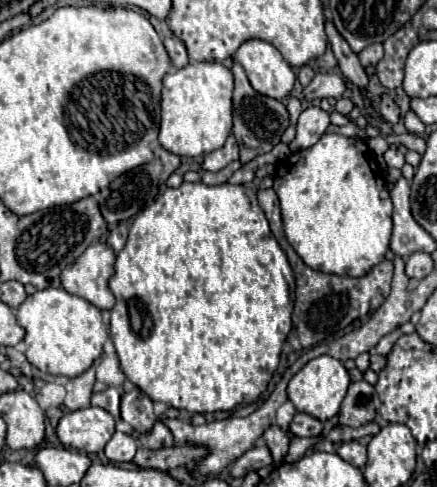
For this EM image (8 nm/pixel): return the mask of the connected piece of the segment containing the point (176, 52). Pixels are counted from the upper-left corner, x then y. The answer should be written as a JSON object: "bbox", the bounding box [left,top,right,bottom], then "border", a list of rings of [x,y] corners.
{"bbox":[162,38,188,68],"border":[[[164,38],[162,42],[164,42],[164,48],[170,56],[170,64],[174,68],[184,68],[188,64],[188,54],[186,54],[184,44],[178,38]]]}

